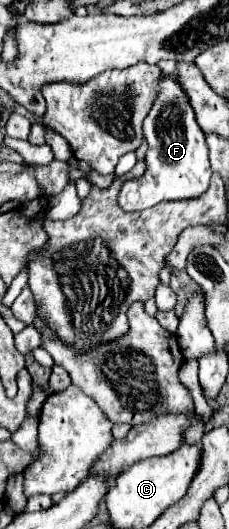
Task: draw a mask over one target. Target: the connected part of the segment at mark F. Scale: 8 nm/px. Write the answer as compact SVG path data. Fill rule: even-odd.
M164 76L160 82L160 94L154 100L144 124L144 140L148 142L146 152L146 172L140 180L124 182L118 202L124 210L144 210L156 202L164 200L192 200L202 196L210 186L210 162L204 134L194 118L186 94L174 80L174 76Z

